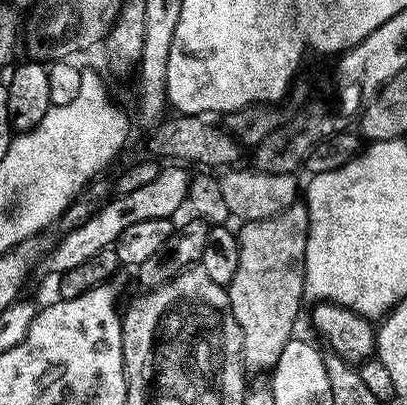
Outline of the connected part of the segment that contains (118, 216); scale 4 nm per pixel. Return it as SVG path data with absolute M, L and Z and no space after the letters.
M165 164L157 171L155 180L143 184L140 188L135 188L135 192L117 194L110 202L98 205L90 214L88 220L83 224L74 226L72 230L66 230L60 236L61 243L54 245L44 259L43 266L46 266L54 276L60 276L83 264L86 260L91 260L95 252L103 252L116 247L119 236L123 236L126 228L131 228L131 224L140 224L143 220L163 220L172 219L173 213L180 206L186 205L189 196L190 171L181 164Z

